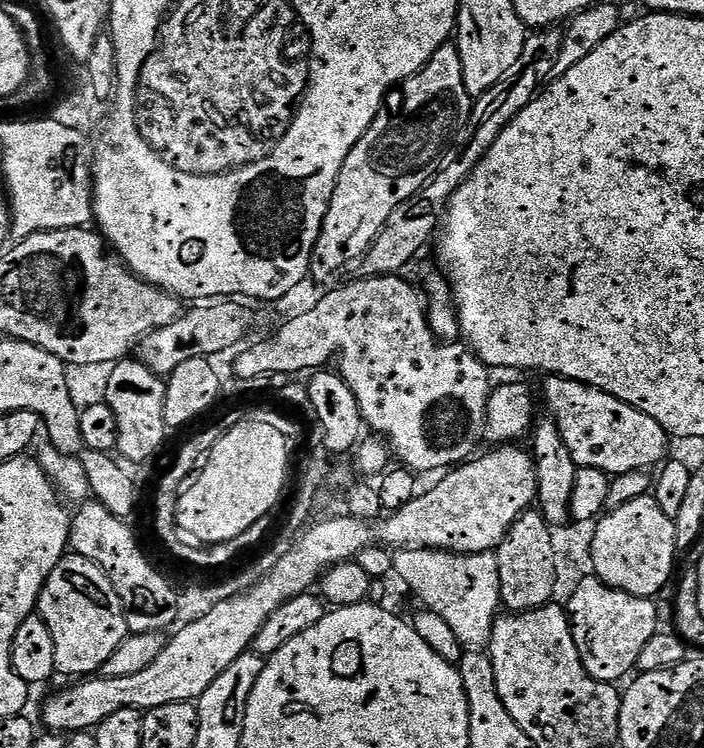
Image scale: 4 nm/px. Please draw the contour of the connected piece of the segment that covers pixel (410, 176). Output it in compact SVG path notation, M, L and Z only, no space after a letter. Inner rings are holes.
M455 43L434 50L430 62L399 85L399 92L400 97L374 118L370 130L350 150L338 174L328 213L312 251L313 281L328 280L347 264L363 261L382 226L386 226L386 218L436 177L435 164L440 155L456 139L459 141L469 127L474 97L466 90L462 58Z

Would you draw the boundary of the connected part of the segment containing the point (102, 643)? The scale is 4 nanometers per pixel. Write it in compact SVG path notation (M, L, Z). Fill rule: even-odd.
M75 554L62 557L50 578L46 578L40 591L38 615L54 634L54 666L61 677L88 678L99 673L106 658L130 635L128 613L110 578L97 564Z

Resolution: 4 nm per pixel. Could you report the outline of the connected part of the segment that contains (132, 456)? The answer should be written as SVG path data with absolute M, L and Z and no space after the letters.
M125 358L114 364L109 385L104 392L103 403L114 410L118 418L118 442L116 452L132 464L148 460L164 444L166 429L164 411L166 410L166 380L154 370L150 370L138 358Z

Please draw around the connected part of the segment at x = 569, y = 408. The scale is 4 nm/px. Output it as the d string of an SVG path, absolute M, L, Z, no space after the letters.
M548 376L545 381L544 396L552 411L551 419L555 420L577 468L602 470L611 478L652 470L665 463L670 437L650 414L642 414L642 410L577 380Z

